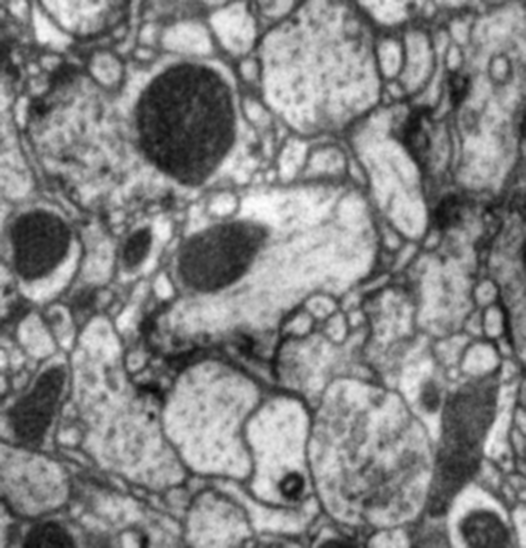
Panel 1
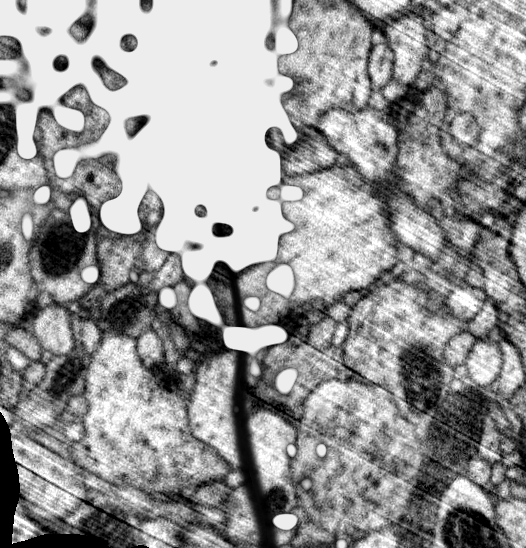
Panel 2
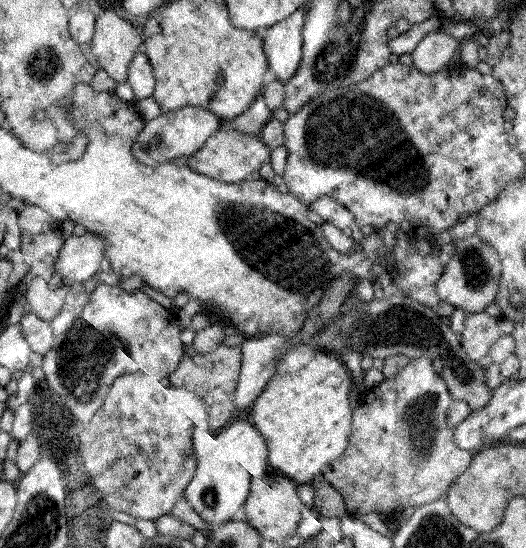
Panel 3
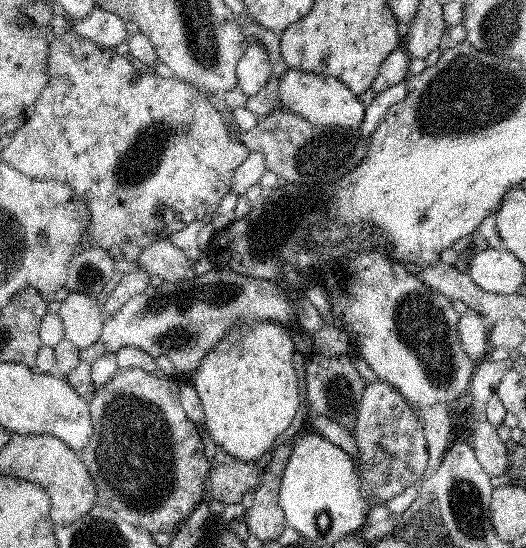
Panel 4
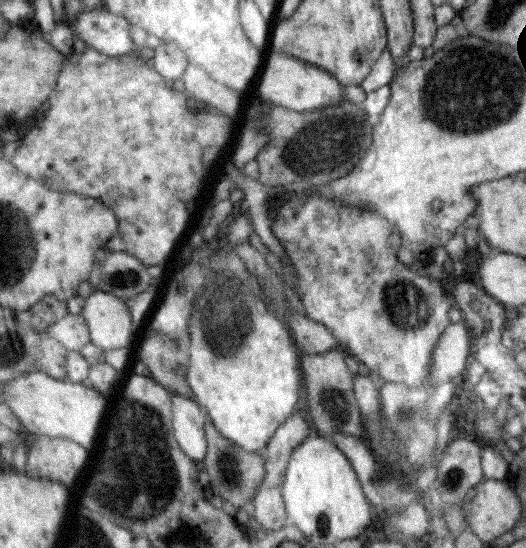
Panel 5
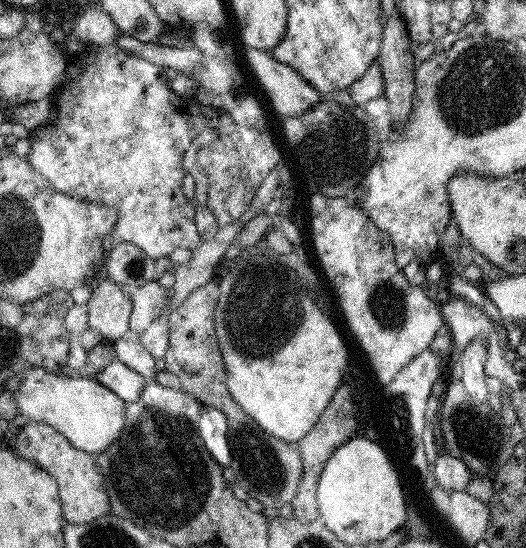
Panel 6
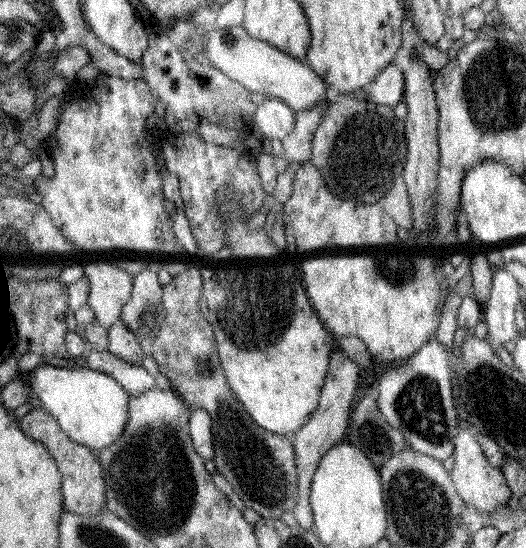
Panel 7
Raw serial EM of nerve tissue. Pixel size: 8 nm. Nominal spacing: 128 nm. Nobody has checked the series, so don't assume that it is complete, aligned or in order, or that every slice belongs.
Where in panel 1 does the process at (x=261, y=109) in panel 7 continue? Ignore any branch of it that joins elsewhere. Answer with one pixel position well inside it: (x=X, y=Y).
(x=236, y=31)

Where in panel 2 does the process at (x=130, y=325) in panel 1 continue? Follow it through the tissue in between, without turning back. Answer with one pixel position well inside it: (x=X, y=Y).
(x=172, y=273)

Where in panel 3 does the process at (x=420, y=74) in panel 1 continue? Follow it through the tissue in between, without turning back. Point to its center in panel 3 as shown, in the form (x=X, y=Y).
(x=114, y=42)

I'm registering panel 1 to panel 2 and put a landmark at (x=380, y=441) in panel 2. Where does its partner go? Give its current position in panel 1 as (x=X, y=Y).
(x=395, y=438)

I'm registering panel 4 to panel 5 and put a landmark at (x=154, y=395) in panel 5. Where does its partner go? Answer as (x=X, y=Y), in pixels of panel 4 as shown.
(x=170, y=401)

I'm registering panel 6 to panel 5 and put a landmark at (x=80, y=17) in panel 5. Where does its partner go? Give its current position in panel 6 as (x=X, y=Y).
(x=82, y=7)

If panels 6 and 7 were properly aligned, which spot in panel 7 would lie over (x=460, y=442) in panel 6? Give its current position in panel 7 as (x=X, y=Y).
(x=486, y=415)

